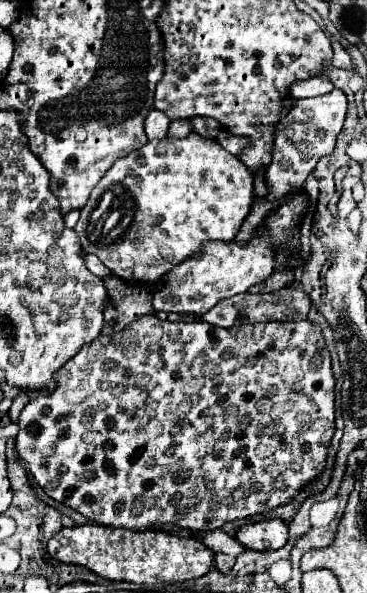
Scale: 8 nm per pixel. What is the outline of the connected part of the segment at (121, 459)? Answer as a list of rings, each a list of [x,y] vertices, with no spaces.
[[[148,314],[140,317],[138,320],[132,322],[122,331],[112,333],[112,335],[98,335],[98,339],[94,339],[94,343],[90,343],[90,347],[82,347],[82,351],[78,351],[78,355],[74,355],[74,359],[70,359],[70,363],[66,363],[66,367],[62,367],[62,371],[58,371],[56,375],[58,379],[58,387],[54,393],[50,395],[36,395],[24,409],[20,415],[20,433],[16,437],[16,451],[18,457],[26,463],[26,469],[32,473],[32,477],[36,479],[36,483],[44,489],[44,493],[48,497],[52,497],[58,503],[64,503],[66,507],[78,511],[80,515],[84,515],[90,521],[96,521],[104,527],[122,527],[122,529],[130,529],[130,531],[150,531],[150,529],[164,529],[164,525],[176,525],[180,529],[190,529],[196,533],[208,533],[208,531],[216,531],[220,529],[224,523],[230,521],[240,521],[240,519],[250,519],[254,515],[264,515],[280,505],[290,503],[290,499],[294,499],[294,495],[298,491],[302,491],[310,481],[314,481],[316,477],[320,477],[320,473],[326,467],[326,457],[328,457],[328,445],[332,441],[334,435],[334,373],[332,373],[332,363],[330,363],[330,351],[326,349],[324,335],[318,323],[312,323],[308,319],[304,321],[270,321],[270,343],[266,345],[254,345],[254,325],[242,325],[242,327],[230,327],[230,329],[222,329],[222,327],[214,327],[208,325],[204,321],[192,321],[192,323],[184,323],[184,321],[176,321],[170,323],[168,320],[160,320],[153,314]]]

